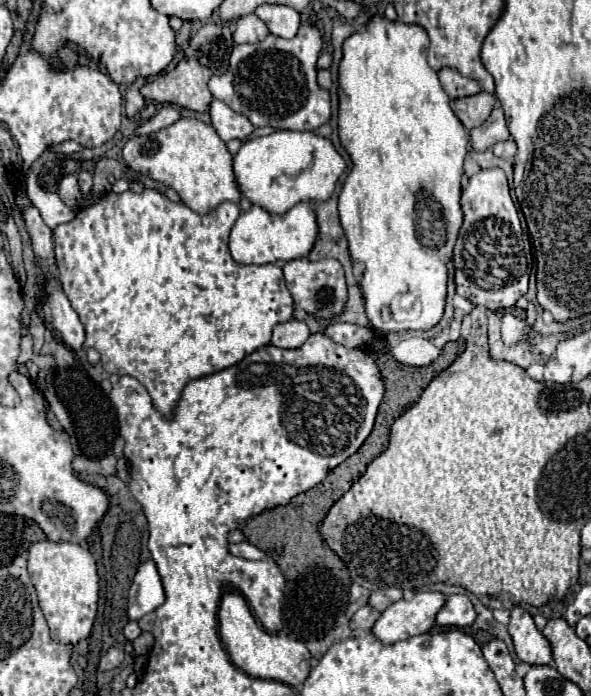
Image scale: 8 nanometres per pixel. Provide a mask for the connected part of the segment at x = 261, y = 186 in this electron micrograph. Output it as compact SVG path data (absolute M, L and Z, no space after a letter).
M274 131L272 135L246 141L234 155L234 175L242 195L250 199L250 203L260 205L274 215L284 215L284 211L288 211L288 207L294 207L298 201L326 201L334 193L336 181L344 171L346 161L334 149L332 141L312 131Z

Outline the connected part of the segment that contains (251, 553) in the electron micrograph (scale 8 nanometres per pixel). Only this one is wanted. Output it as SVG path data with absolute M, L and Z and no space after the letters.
M248 541L228 545L228 553L236 555L236 557L242 557L242 559L264 559L266 557L266 553L262 553L258 547L250 545Z

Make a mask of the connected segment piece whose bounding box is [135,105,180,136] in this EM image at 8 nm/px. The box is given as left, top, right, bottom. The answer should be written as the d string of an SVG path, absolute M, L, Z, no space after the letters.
M172 106L162 107L152 118L144 123L141 123L136 131L135 135L146 135L149 133L156 133L163 128L166 128L172 123L176 122L180 118L177 110L174 110Z

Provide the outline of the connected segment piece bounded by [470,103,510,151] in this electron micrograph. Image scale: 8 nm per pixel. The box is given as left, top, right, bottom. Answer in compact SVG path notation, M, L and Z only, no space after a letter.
M500 103L494 105L492 115L480 127L470 131L470 137L472 137L472 147L476 151L490 149L494 143L510 139L510 133L508 133L508 127L506 127L506 119L504 119L504 111L502 111Z

